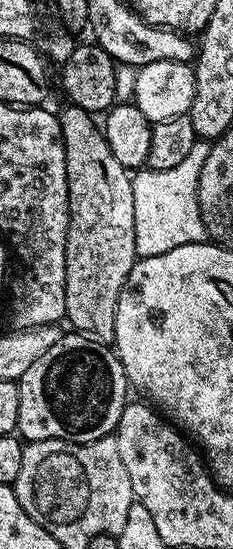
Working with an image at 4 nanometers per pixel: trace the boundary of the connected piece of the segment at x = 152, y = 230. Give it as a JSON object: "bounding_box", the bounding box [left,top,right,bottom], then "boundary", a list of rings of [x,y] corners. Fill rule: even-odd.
{"bounding_box":[127,155,204,258],"boundary":[[[189,155],[166,175],[133,175],[127,178],[128,213],[132,216],[133,252],[139,258],[160,257],[178,248],[194,247],[204,240],[194,211],[194,173],[199,160]]]}

